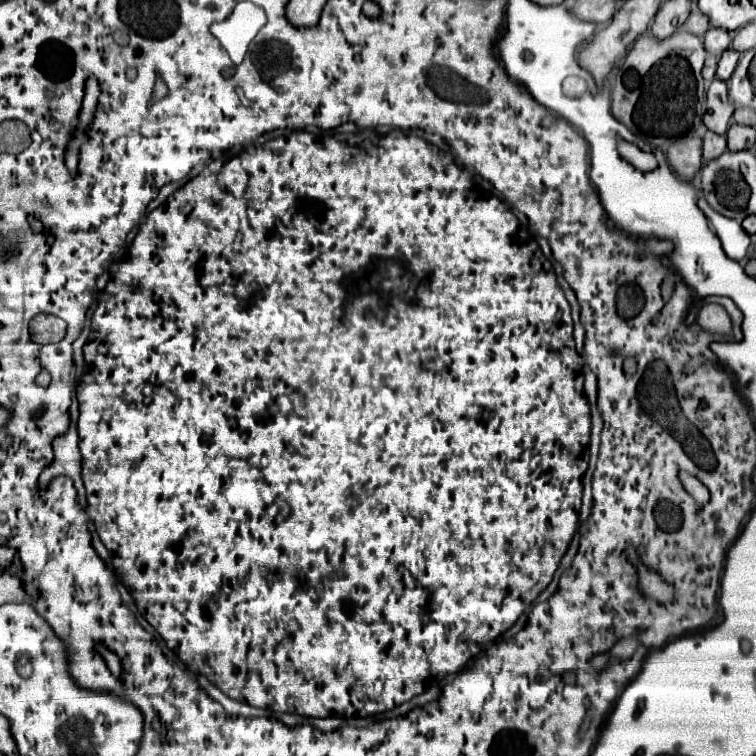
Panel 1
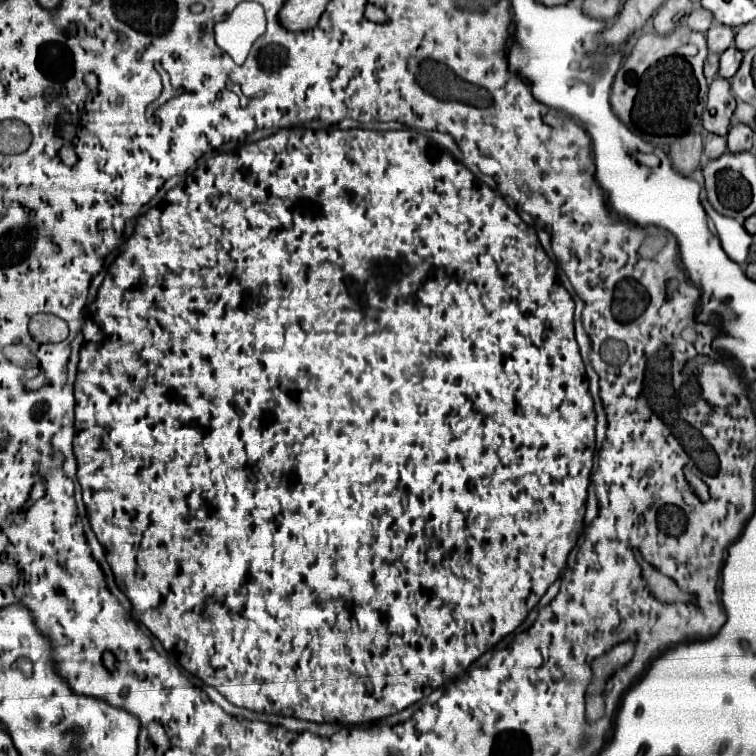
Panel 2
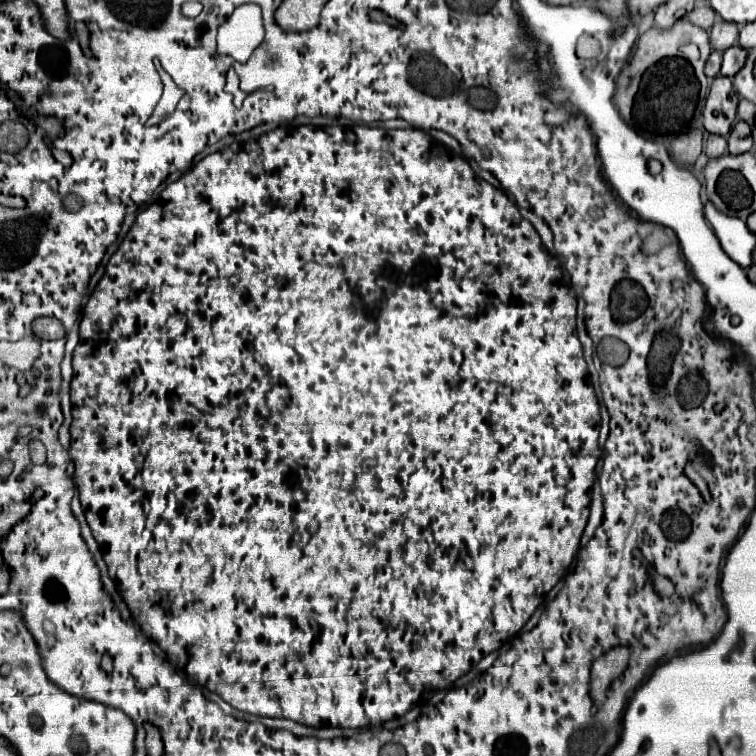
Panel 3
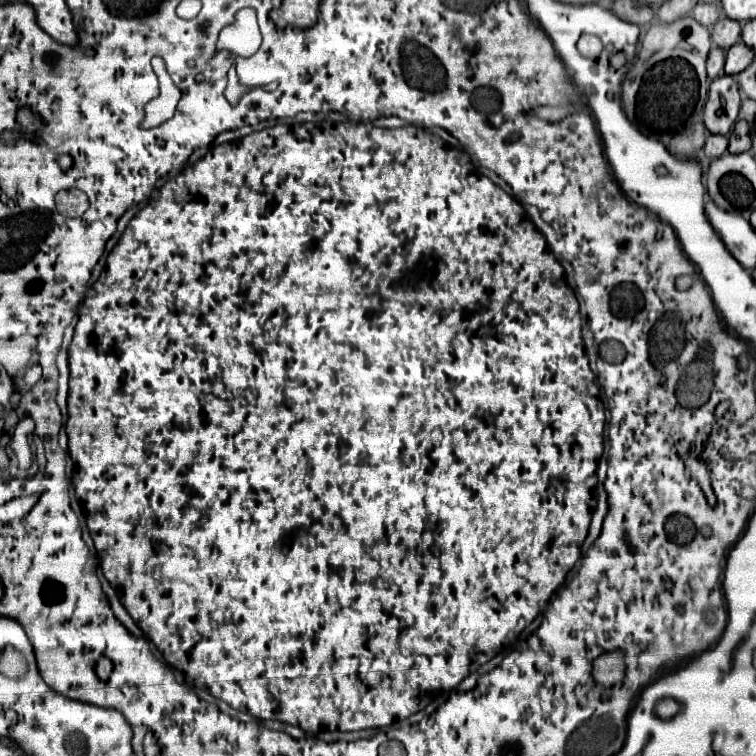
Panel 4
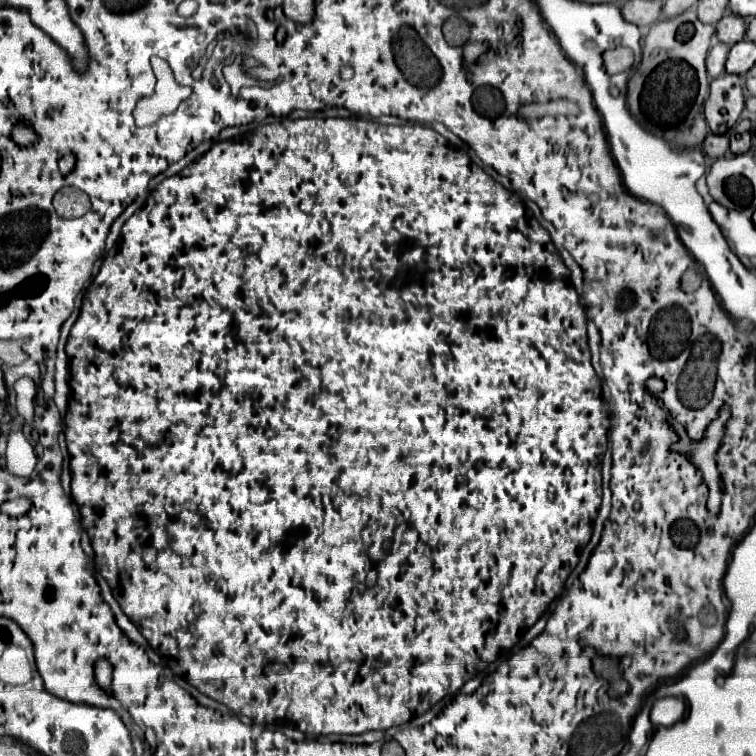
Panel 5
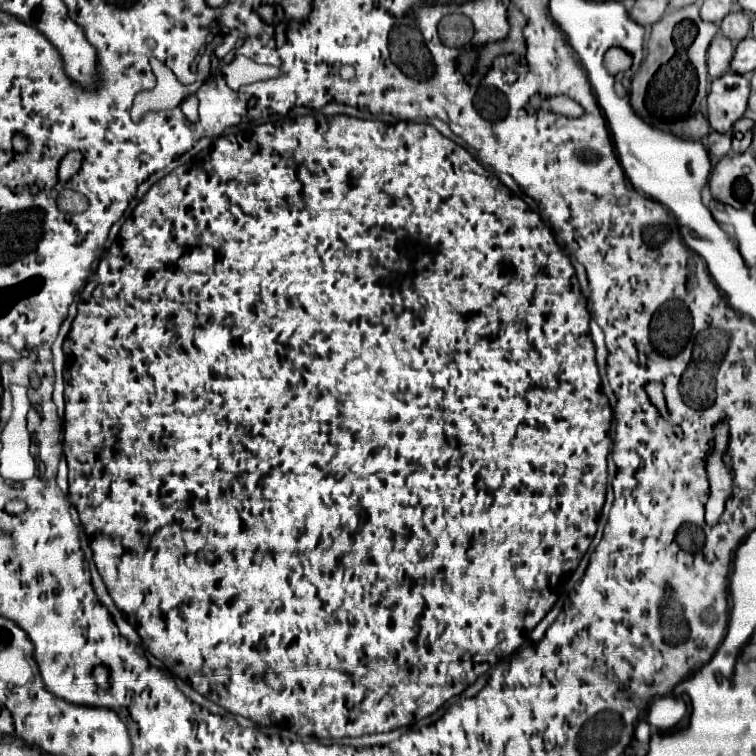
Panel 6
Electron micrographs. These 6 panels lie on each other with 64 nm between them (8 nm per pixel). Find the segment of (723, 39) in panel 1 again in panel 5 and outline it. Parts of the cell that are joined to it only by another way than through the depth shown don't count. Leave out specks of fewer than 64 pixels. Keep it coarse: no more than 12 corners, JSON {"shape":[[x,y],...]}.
{"shape":[[726,14],[716,24],[716,40],[728,46],[744,40],[746,20]]}

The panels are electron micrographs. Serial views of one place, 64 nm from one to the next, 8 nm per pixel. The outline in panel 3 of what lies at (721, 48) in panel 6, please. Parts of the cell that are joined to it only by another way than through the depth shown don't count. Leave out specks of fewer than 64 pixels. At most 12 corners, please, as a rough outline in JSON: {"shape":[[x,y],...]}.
{"shape":[[712,52],[706,76],[716,78],[722,66],[722,52]]}

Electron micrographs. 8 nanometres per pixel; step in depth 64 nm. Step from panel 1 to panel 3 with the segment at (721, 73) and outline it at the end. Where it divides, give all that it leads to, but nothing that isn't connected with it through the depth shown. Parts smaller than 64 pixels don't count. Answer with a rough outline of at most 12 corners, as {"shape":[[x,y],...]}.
{"shape":[[740,46],[724,52],[722,74],[734,76],[748,52]]}

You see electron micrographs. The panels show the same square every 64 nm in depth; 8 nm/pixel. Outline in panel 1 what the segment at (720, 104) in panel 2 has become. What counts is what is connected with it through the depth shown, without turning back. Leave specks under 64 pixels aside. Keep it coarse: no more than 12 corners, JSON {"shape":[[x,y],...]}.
{"shape":[[714,80],[708,88],[704,124],[726,134],[734,104],[726,82]]}

